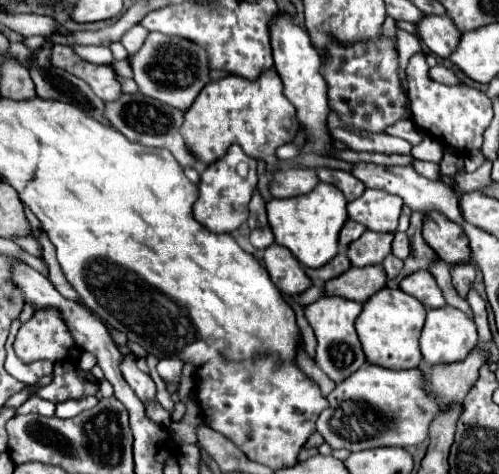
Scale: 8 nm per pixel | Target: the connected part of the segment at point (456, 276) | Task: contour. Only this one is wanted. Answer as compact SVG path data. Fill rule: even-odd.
M455 264L451 266L451 276L453 276L455 290L465 298L475 282L475 268L471 264Z

